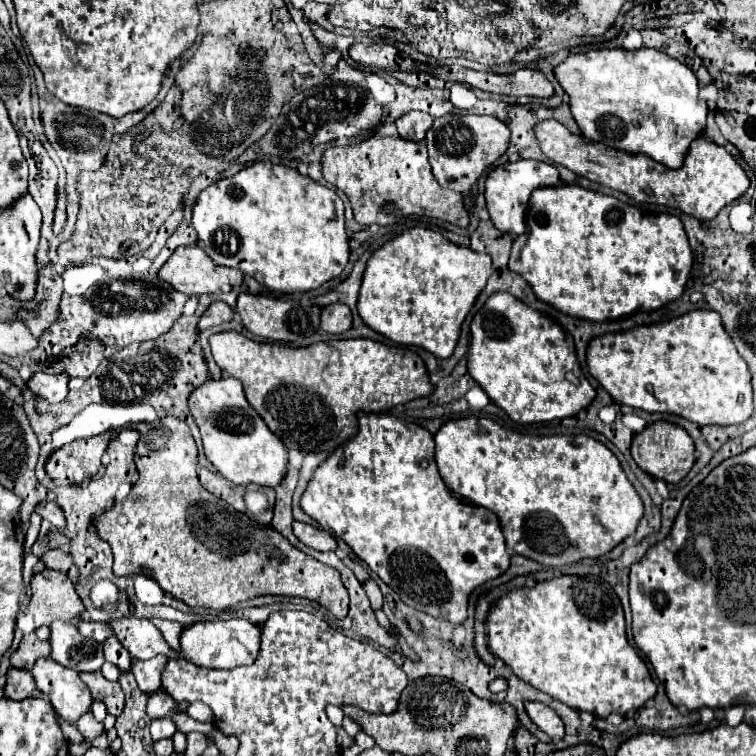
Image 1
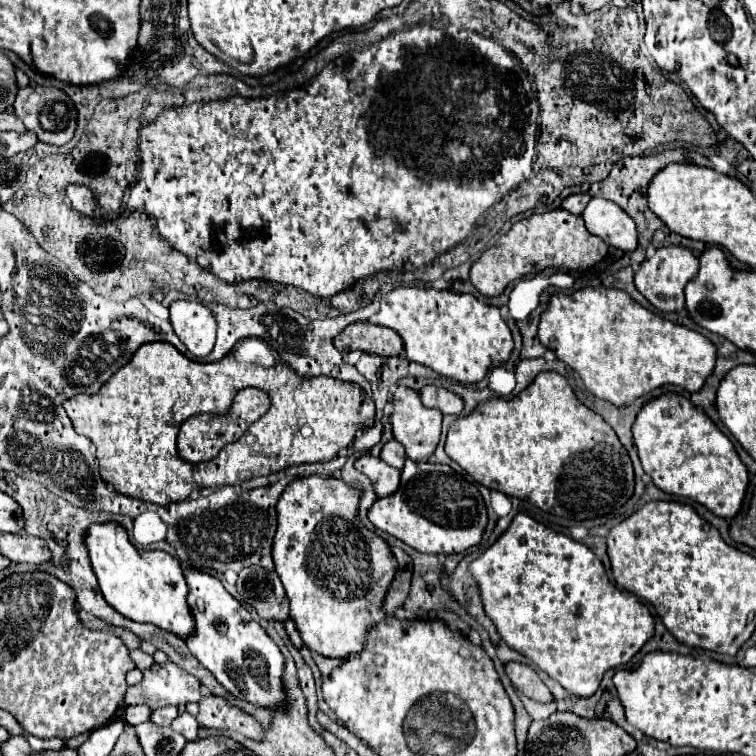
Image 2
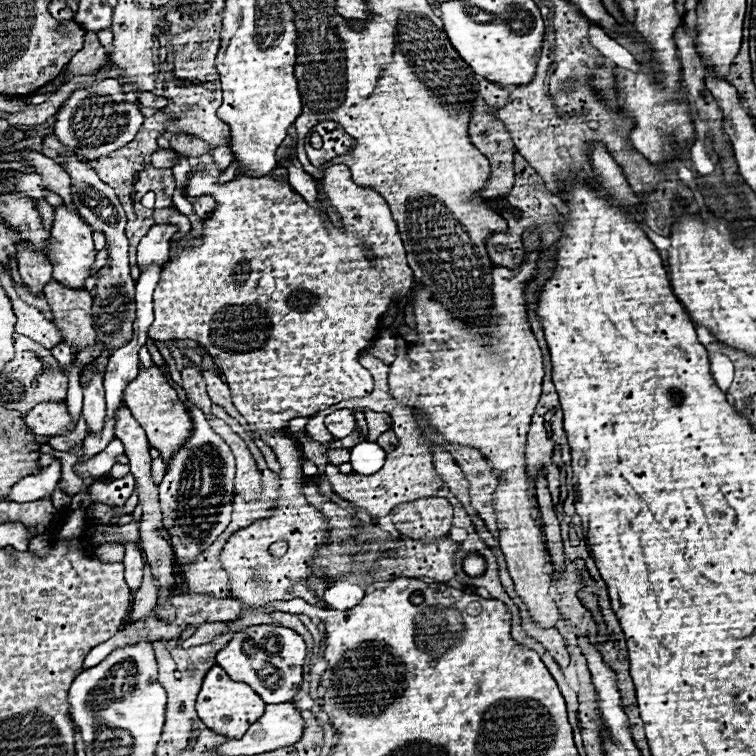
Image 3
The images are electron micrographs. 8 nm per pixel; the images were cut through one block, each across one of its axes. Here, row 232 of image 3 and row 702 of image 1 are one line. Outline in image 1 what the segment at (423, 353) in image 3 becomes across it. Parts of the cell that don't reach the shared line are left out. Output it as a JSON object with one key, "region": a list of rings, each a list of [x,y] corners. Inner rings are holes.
{"region":[[[524,702],[524,708],[526,708],[528,716],[532,718],[532,722],[542,732],[546,732],[554,742],[558,742],[564,736],[564,724],[560,722],[560,716],[552,708],[548,708],[540,702]]]}

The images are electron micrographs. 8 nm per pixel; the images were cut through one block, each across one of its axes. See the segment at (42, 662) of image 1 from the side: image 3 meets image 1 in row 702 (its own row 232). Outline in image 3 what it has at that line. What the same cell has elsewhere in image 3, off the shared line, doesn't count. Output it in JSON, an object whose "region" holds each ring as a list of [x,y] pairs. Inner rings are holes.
{"region":[[[62,204],[60,208],[56,208],[56,220],[52,226],[52,238],[50,238],[50,262],[54,264],[54,280],[58,280],[60,284],[68,286],[68,288],[76,288],[82,290],[84,288],[84,280],[90,274],[94,260],[96,260],[96,250],[94,250],[94,242],[92,242],[92,230],[86,222],[82,222],[82,218],[74,212],[68,212],[68,208]]]}

